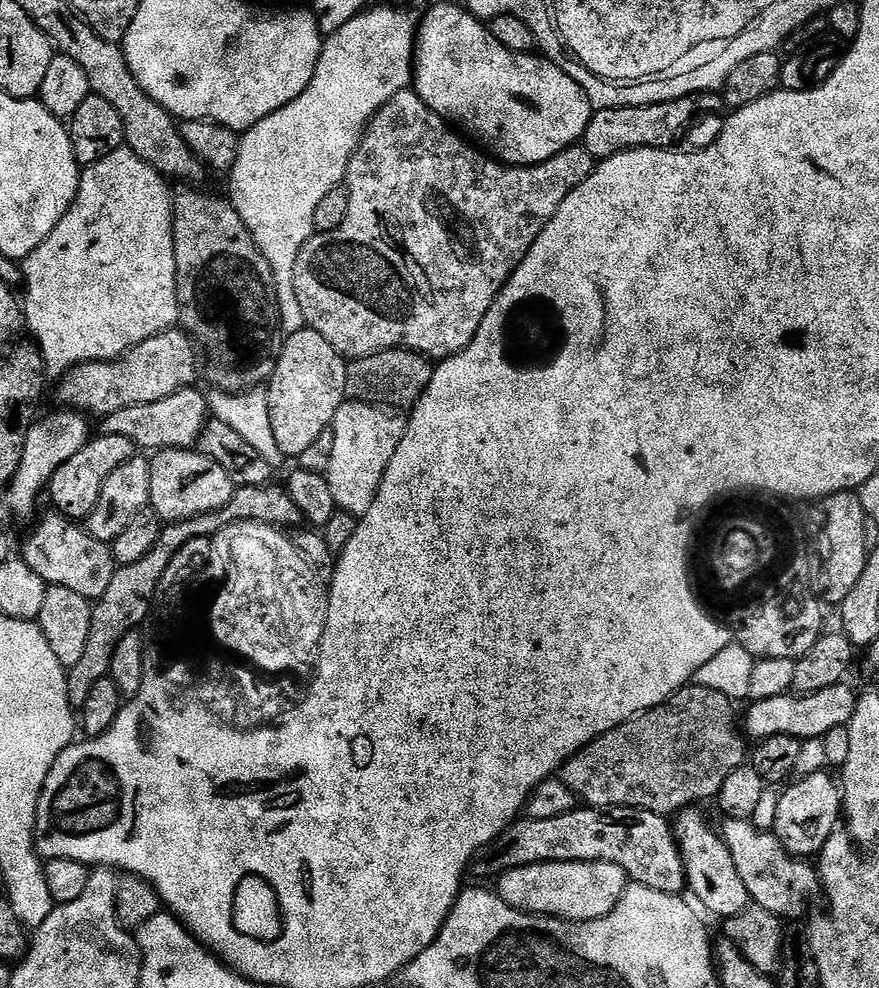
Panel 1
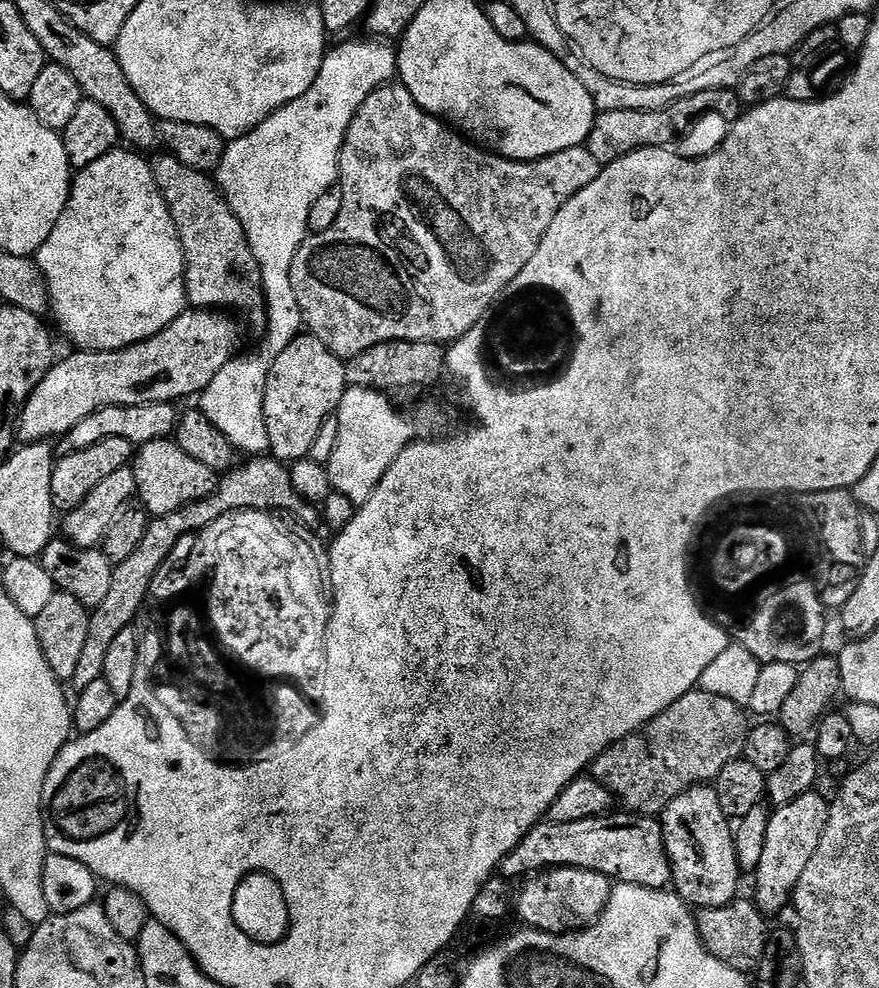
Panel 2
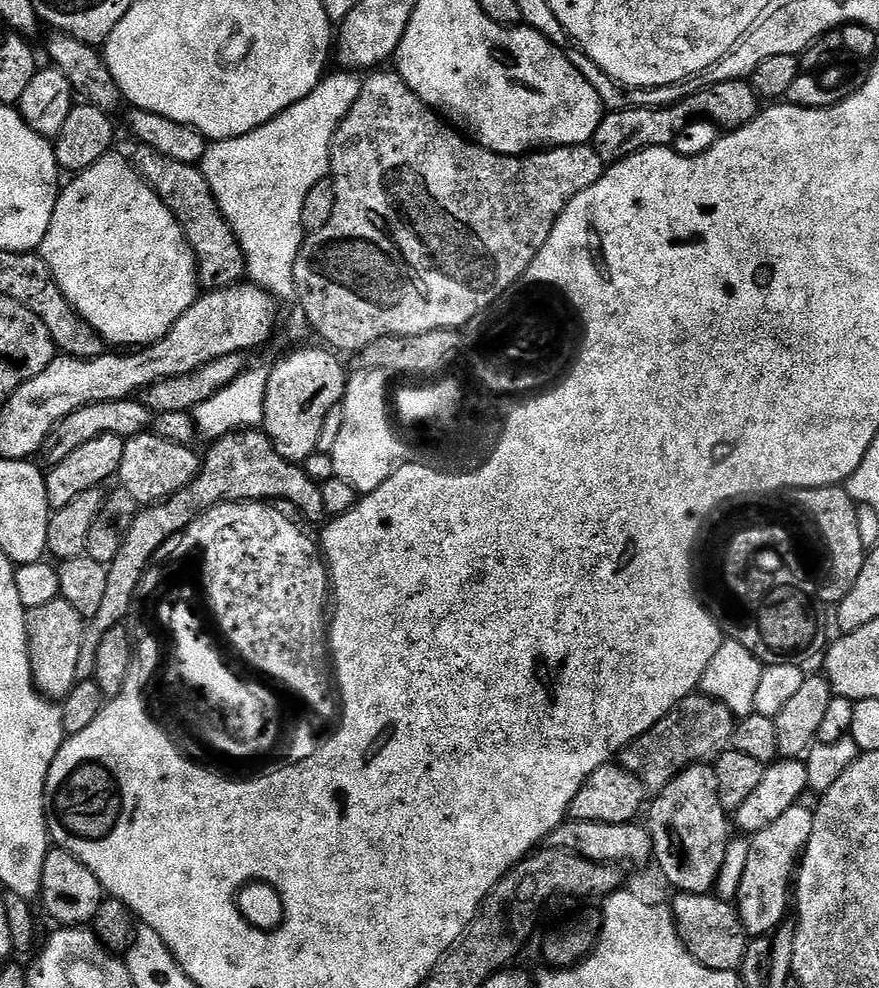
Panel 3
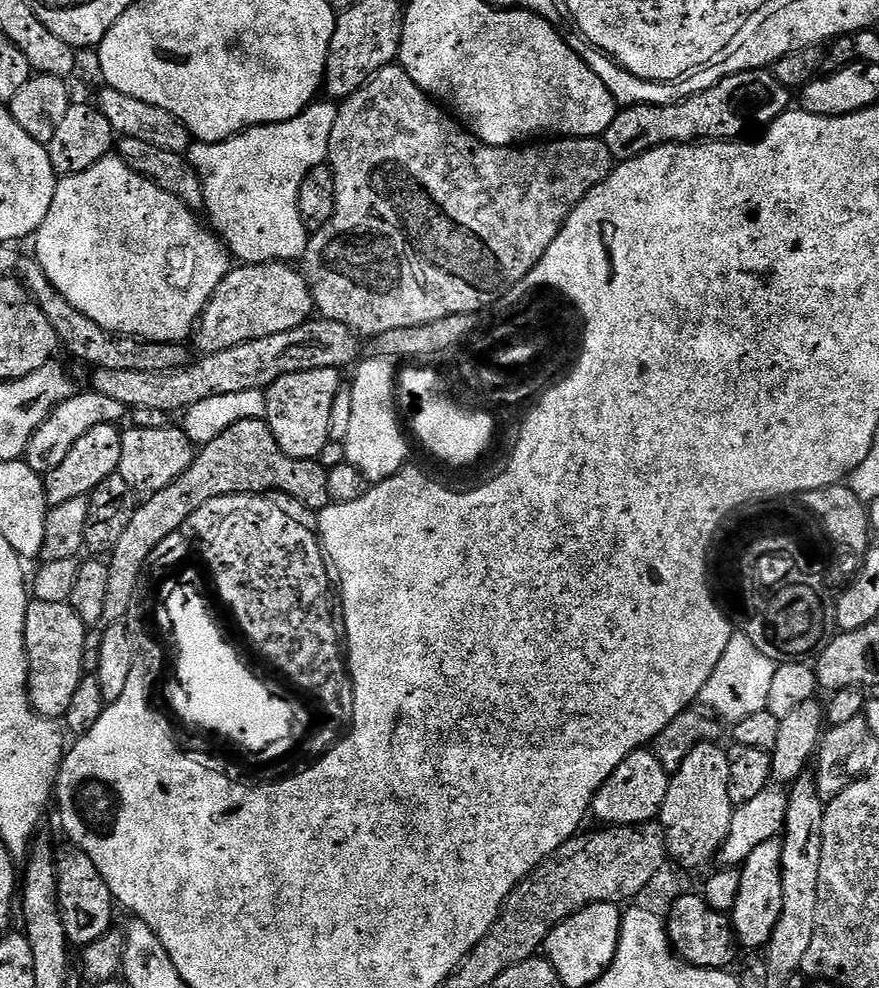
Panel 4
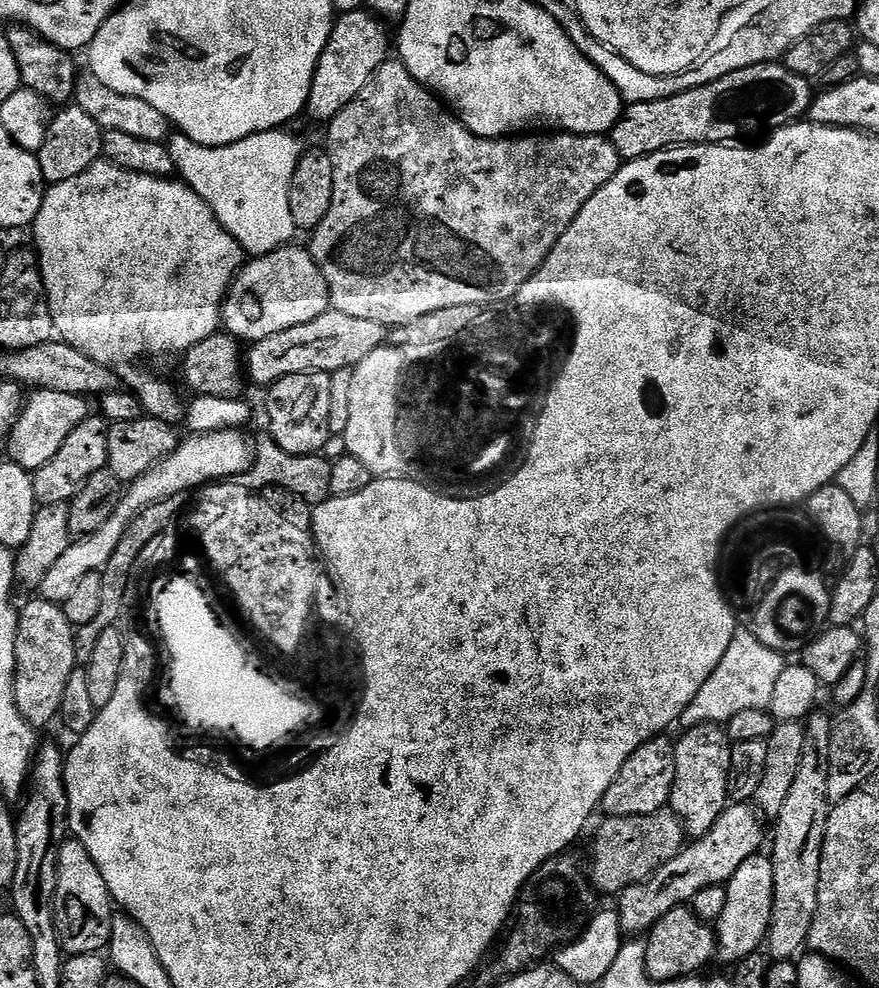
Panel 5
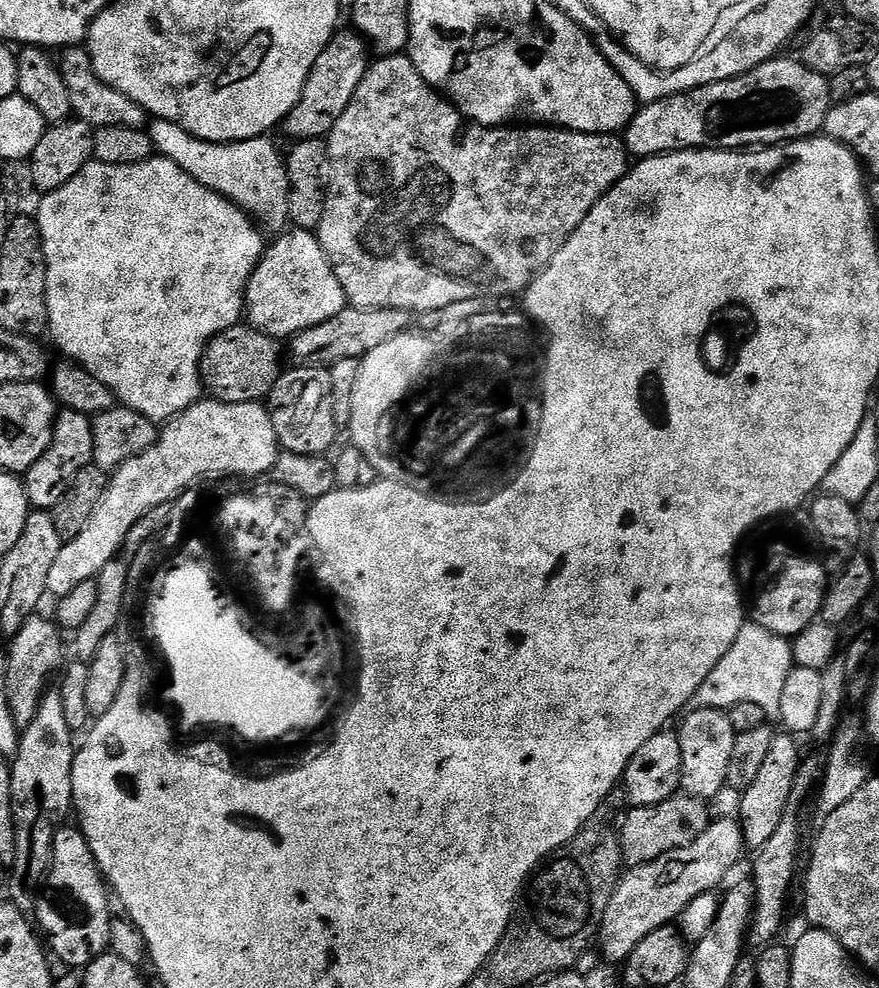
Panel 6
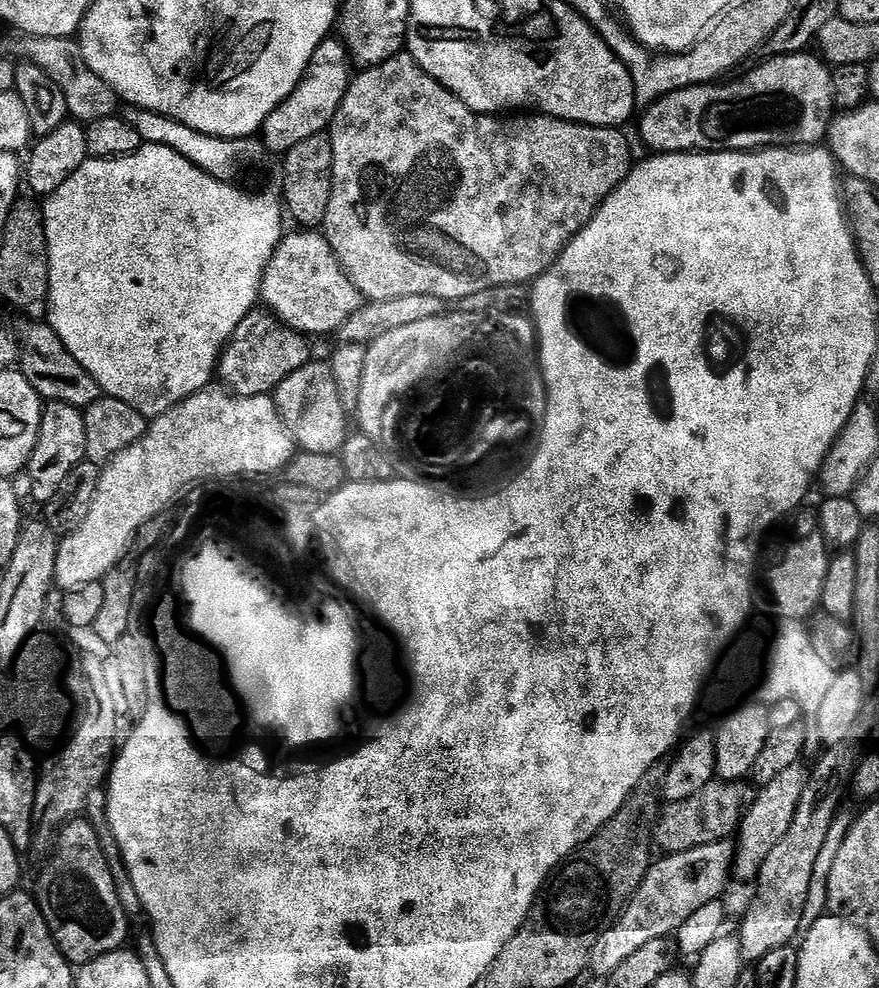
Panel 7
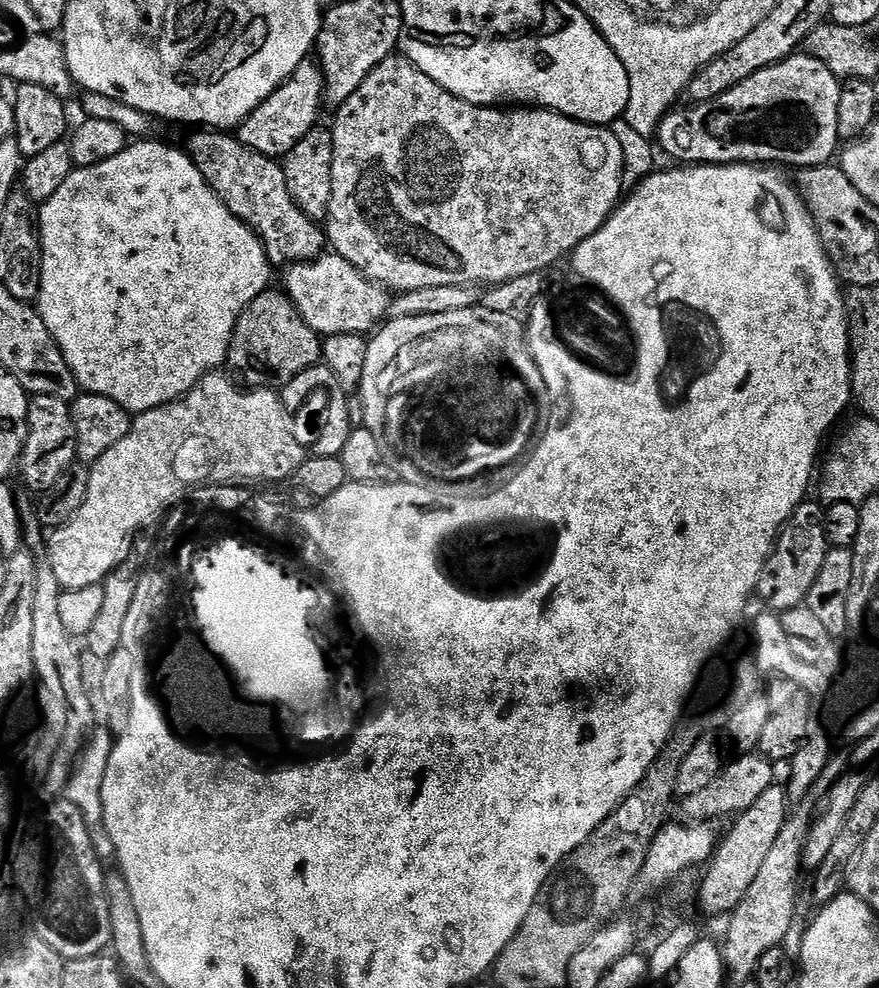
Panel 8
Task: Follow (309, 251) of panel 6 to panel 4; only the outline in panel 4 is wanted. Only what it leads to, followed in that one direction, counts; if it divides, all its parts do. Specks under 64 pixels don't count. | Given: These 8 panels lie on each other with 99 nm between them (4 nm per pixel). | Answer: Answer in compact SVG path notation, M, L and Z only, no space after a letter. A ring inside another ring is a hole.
M291 263L278 264L245 264L233 267L222 278L218 290L210 298L210 302L204 307L204 313L200 315L194 328L194 341L201 349L201 353L207 354L218 350L230 350L230 346L238 346L242 342L250 342L258 338L266 338L270 334L282 334L282 330L294 330L294 326L302 326L313 315L314 305L312 291L308 289L308 281L305 280L303 271L296 272Z

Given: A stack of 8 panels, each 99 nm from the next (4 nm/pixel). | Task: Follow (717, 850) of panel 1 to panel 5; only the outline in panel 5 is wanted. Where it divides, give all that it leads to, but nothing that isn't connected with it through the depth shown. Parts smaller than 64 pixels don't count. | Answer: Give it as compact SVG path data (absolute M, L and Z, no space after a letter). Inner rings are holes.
M699 724L687 729L680 740L675 741L675 778L669 789L668 804L671 811L680 819L685 833L692 838L704 836L713 828L714 822L718 820L726 809L729 801L728 780L730 768L730 754L732 743L728 738L727 731L716 724Z

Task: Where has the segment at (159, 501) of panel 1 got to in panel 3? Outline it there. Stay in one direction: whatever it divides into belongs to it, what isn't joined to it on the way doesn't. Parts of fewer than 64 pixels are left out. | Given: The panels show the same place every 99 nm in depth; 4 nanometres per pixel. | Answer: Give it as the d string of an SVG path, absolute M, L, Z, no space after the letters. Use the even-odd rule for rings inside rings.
M149 430L129 436L125 439L124 450L122 452L122 466L118 473L119 487L130 494L130 498L136 500L137 505L147 506L157 504L159 500L165 500L168 496L173 496L178 490L182 490L200 473L202 463L199 455L195 456L195 451L186 446L178 446L178 442L166 442L166 438L158 438L155 431Z

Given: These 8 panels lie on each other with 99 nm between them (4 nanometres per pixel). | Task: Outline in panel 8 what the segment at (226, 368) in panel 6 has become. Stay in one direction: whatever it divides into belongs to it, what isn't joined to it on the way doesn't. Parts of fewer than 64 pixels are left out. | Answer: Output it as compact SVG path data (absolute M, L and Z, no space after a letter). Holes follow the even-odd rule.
M269 290L258 294L258 298L254 298L238 318L226 364L249 389L276 390L308 367L319 365L321 360L320 333L304 321L283 291Z

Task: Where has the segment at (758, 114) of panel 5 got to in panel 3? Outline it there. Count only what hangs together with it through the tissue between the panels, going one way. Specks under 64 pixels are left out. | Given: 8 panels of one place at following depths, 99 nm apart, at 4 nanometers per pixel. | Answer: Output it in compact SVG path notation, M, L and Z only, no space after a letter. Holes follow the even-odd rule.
M720 78L709 84L708 87L699 89L693 96L687 96L685 100L680 100L676 104L669 104L667 108L627 108L617 112L608 112L602 118L590 143L599 156L604 159L605 165L615 166L620 160L627 160L634 154L643 152L645 148L667 148L675 145L680 131L687 124L694 123L695 120L709 120L710 123L724 128L720 130L735 130L746 127L760 111L762 111L760 96L752 89L752 85L747 79Z

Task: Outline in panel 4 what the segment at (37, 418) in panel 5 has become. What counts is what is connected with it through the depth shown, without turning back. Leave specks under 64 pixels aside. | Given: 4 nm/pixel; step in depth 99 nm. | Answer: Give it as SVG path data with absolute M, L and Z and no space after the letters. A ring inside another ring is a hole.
M95 390L87 391L77 391L70 398L63 400L33 433L28 442L26 461L36 473L43 474L58 466L58 462L62 462L62 458L70 452L70 446L74 446L74 442L82 438L86 430L103 424L119 425L125 419L126 409L122 402L109 398L107 394L98 394Z

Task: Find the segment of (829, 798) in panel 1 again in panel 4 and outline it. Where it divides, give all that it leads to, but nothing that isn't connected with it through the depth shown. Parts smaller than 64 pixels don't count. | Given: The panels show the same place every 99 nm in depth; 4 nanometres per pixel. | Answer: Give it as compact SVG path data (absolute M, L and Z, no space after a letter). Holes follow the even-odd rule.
M767 840L750 853L750 858L746 858L738 872L740 885L736 901L730 911L732 921L732 933L736 936L737 945L744 950L760 950L767 944L770 934L774 932L774 922L778 920L778 914L782 908L782 882L780 878L780 840Z

